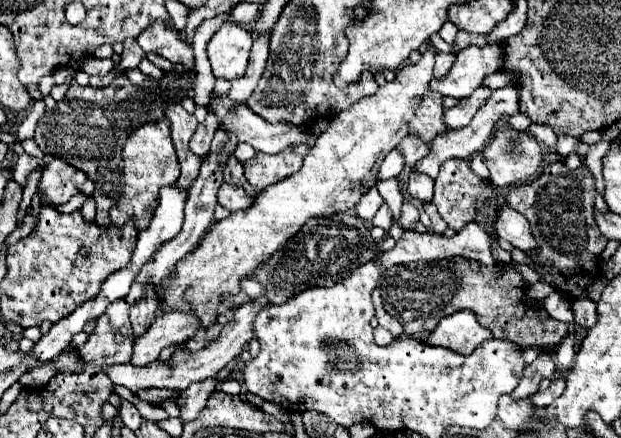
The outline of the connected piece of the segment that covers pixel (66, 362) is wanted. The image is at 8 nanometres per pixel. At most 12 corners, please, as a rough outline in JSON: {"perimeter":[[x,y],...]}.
{"perimeter":[[66,349],[52,363],[58,371],[76,371],[82,359],[76,349]]}

